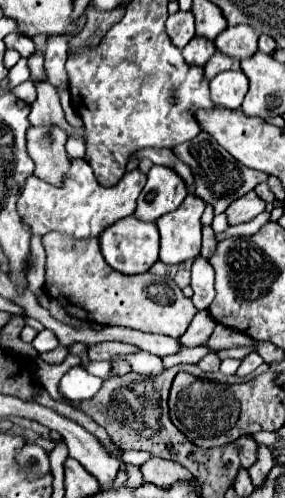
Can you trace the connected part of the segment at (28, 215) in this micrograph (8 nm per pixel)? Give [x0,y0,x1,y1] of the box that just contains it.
[17,159,145,239]

